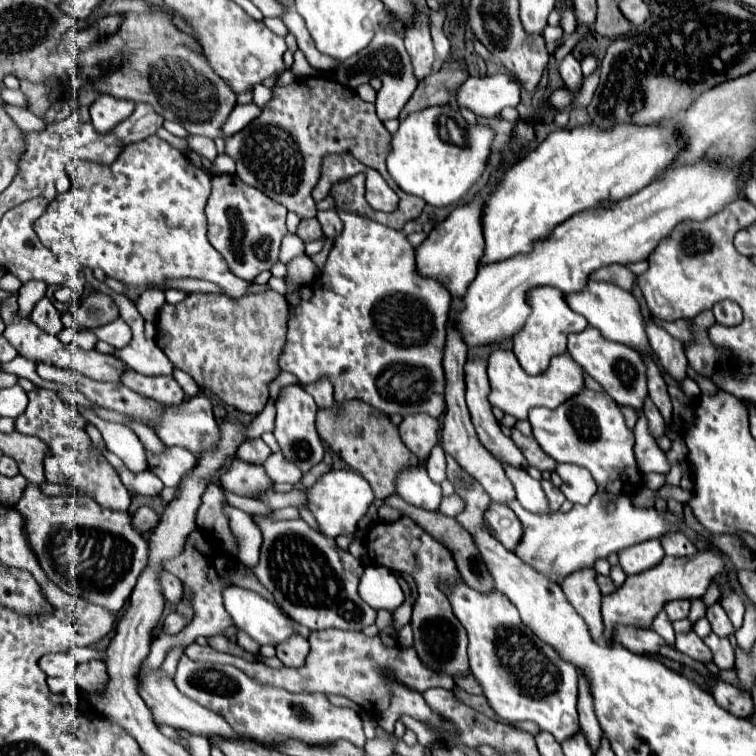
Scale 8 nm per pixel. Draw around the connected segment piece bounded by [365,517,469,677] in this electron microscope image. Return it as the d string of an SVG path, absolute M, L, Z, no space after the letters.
M401 517L391 523L375 523L367 535L367 555L373 563L383 565L391 571L403 571L413 575L419 597L413 607L413 633L415 633L415 651L419 659L433 671L447 675L465 675L469 671L467 663L467 631L453 615L447 597L439 591L439 583L453 583L459 575L451 551L435 541L423 527L413 523L413 519Z

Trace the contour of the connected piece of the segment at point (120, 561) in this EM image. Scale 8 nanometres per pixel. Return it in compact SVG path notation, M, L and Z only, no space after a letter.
M27 485L15 509L25 519L29 547L45 575L57 587L69 595L97 603L111 613L125 607L143 569L143 559L149 557L149 545L133 529L129 513L109 511L83 495L49 497L37 485Z

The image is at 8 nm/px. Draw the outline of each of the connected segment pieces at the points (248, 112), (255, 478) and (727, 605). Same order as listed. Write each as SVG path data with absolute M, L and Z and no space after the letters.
M255 103L249 105L235 105L235 109L231 111L227 123L223 125L223 133L225 137L241 131L243 127L247 127L253 119L257 119L261 115L261 107L257 107Z
M233 459L229 471L225 471L219 477L219 485L235 495L253 495L257 497L259 491L269 489L271 481L265 475L265 469L261 465L253 465L253 463L245 463L241 459Z
M729 591L729 593L721 595L717 603L725 609L725 613L729 615L733 627L739 629L743 625L743 615L745 615L745 603L743 603L743 599L735 591Z

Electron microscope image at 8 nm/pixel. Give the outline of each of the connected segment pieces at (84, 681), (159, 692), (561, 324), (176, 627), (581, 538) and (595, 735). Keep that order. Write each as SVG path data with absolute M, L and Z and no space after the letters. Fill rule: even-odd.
M101 661L79 663L79 667L73 673L73 681L87 693L105 691L105 683L109 683L105 663L101 663Z
M141 663L139 671L137 671L137 690L151 711L155 722L173 725L175 729L187 729L187 731L199 733L199 735L225 735L225 737L243 739L243 737L235 735L235 731L229 727L229 723L225 723L225 719L221 719L221 715L217 715L217 713L197 705L195 701L187 699L185 695L181 695L181 691L175 687L173 679L161 667L151 669L151 667L145 667L145 663Z
M537 287L529 291L527 303L531 307L531 315L527 317L521 331L513 335L513 353L527 375L537 375L547 369L551 357L567 351L567 335L583 331L587 327L587 319L571 311L565 303L565 295L553 287Z
M169 613L169 615L165 617L165 621L163 621L163 631L169 633L169 635L175 635L175 633L183 631L185 625L187 625L187 623L185 623L185 619L183 619L179 613Z
M595 495L587 507L575 505L569 513L549 513L549 515L533 515L525 511L517 501L507 503L519 517L525 527L523 539L517 545L515 553L533 565L537 571L547 575L553 581L561 581L569 573L593 567L597 559L605 559L609 553L619 553L631 545L637 545L647 539L657 539L671 531L671 527L681 529L681 521L665 511L657 513L655 507L637 507L629 495ZM613 503L615 509L609 511L607 505Z
M579 673L579 721L581 721L581 729L585 733L585 739L589 743L589 747L593 749L593 755L597 753L597 747L601 745L603 739L603 731L597 723L597 717L593 713L593 699L589 695L589 683L585 681L585 677L581 677Z

